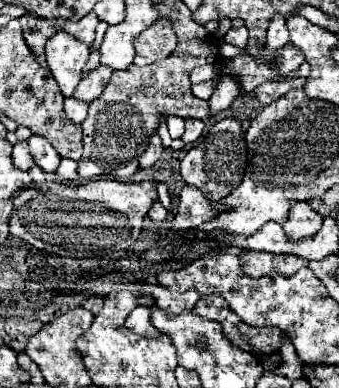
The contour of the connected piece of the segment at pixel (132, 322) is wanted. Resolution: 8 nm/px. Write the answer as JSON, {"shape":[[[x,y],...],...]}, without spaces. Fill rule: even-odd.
{"shape":[[[136,306],[130,316],[126,318],[126,328],[144,336],[144,338],[160,338],[162,332],[156,330],[150,322],[150,308],[148,306]]]}

